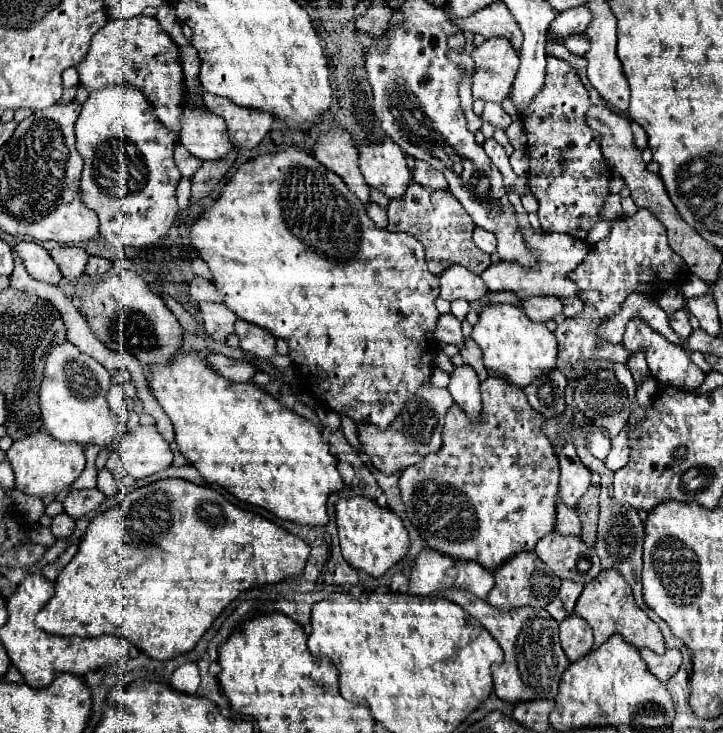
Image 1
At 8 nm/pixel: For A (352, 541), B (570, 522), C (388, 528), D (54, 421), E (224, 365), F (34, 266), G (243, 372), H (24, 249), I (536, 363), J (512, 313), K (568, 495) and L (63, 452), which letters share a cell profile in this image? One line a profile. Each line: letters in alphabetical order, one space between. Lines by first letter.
A C
B
D
E G
F H
I J
K
L

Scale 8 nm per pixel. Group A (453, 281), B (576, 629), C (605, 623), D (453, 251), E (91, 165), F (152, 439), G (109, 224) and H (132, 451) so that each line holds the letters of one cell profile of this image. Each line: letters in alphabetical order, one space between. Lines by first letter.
A
B
C
D
E G
F H

